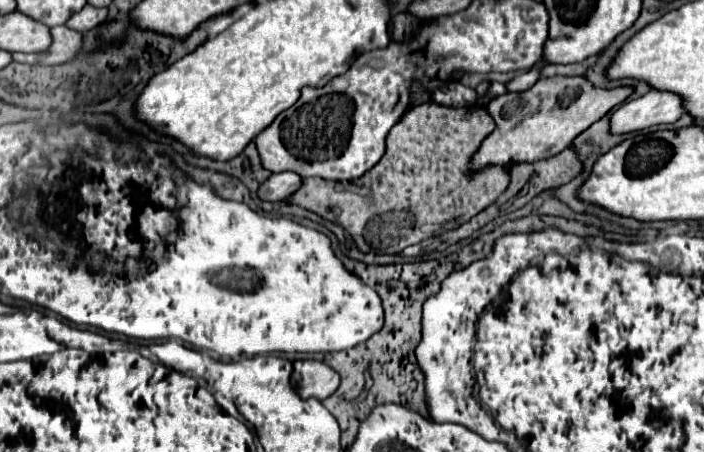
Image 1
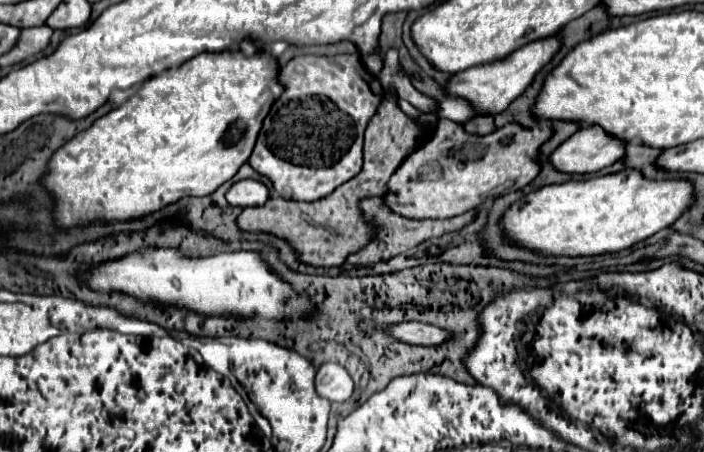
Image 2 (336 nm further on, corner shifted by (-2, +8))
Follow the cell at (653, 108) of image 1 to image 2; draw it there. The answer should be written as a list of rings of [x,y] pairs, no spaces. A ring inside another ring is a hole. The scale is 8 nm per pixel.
[[[583,127],[549,155],[549,163],[561,173],[587,175],[613,165],[623,153],[625,143],[609,139],[601,127]]]

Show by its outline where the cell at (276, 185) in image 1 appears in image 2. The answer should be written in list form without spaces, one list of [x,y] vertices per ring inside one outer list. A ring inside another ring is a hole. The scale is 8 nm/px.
[[[243,179],[233,183],[225,195],[227,203],[233,207],[261,207],[269,199],[269,191],[263,183],[255,179]]]

